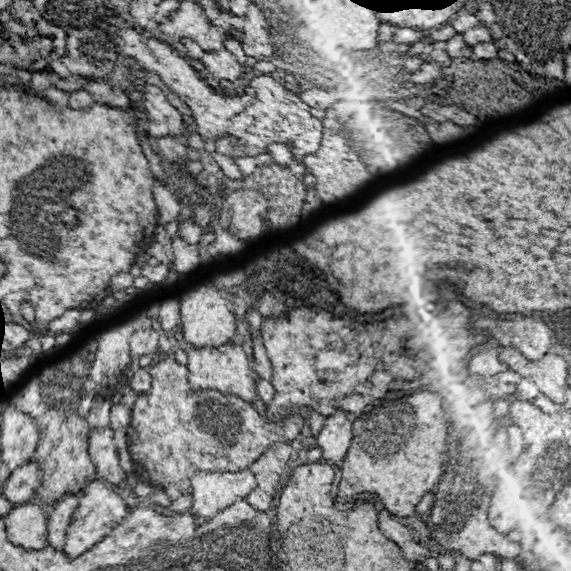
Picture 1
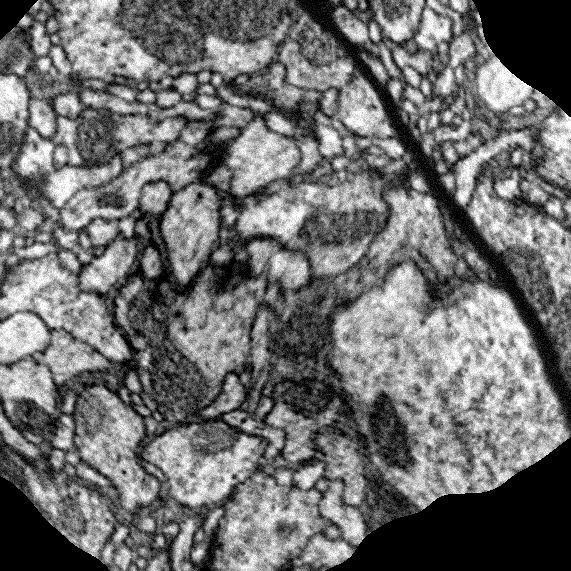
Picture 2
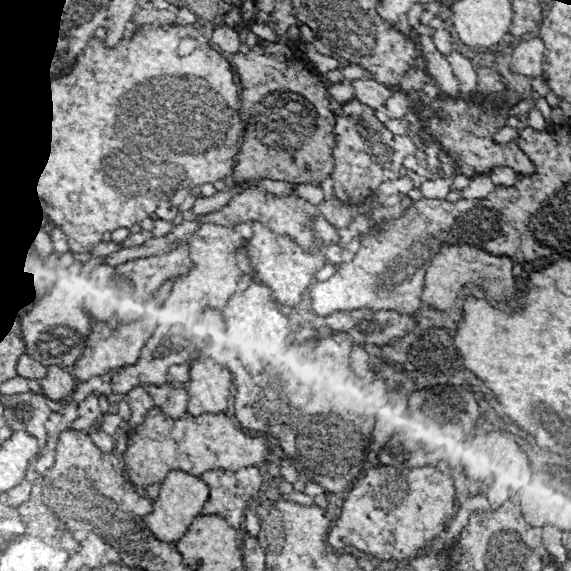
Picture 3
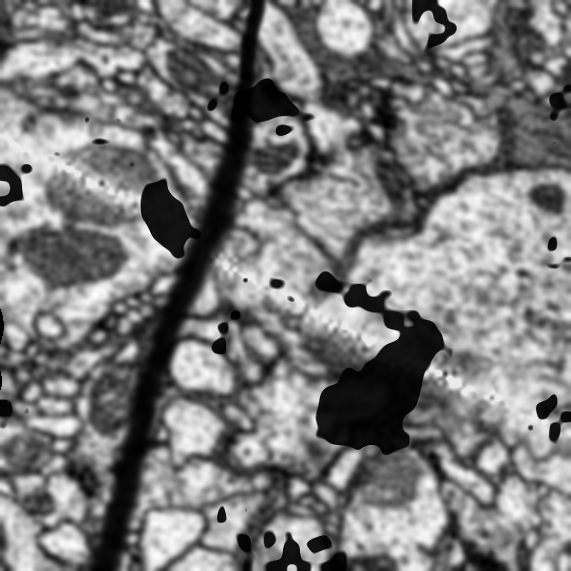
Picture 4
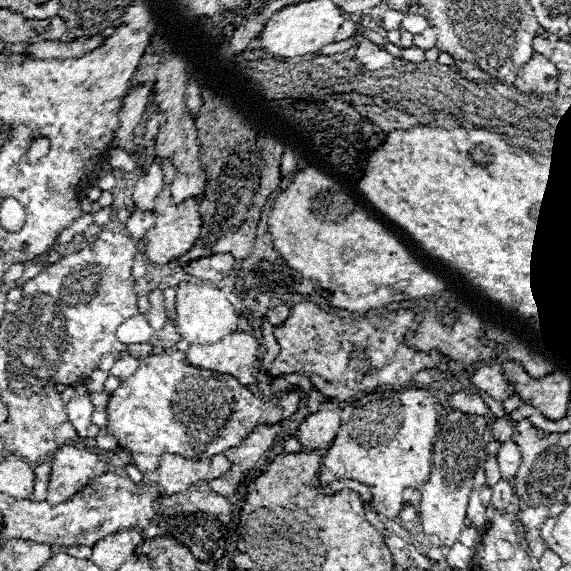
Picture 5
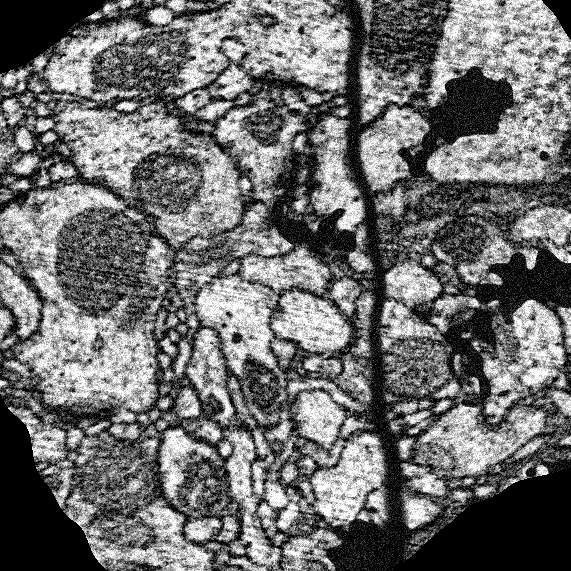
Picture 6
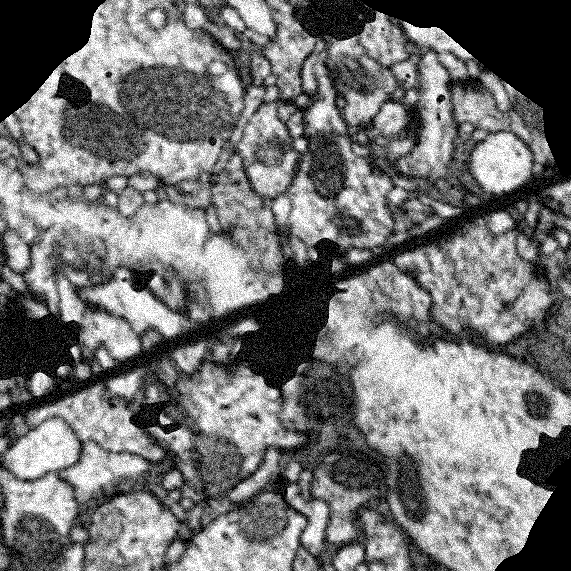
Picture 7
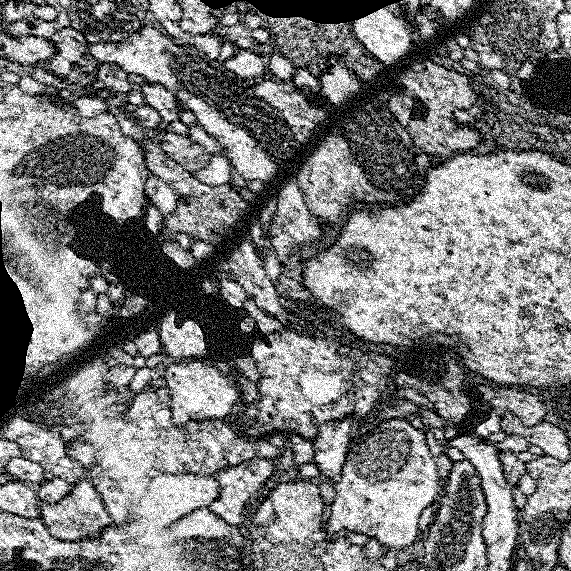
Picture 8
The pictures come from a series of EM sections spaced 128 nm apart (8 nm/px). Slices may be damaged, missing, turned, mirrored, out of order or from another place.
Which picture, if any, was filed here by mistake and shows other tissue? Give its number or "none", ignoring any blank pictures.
none

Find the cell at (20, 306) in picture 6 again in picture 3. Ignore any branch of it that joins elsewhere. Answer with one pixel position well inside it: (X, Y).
(123, 5)

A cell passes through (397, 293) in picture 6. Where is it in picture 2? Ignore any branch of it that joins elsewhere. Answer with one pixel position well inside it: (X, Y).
(232, 397)

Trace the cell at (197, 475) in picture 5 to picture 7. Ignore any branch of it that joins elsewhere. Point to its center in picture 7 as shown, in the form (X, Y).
(48, 446)

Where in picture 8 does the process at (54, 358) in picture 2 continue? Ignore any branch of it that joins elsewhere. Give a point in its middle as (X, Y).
(238, 485)

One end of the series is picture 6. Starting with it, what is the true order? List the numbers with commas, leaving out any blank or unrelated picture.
6, 3, 2, 7, 4, 8, 1, 5

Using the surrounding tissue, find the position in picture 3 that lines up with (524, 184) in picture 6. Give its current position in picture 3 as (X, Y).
(523, 421)

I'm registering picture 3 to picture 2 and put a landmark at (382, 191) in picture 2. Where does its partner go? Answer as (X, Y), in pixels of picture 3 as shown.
(399, 233)

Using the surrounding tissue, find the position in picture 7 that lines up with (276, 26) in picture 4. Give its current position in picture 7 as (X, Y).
(432, 126)

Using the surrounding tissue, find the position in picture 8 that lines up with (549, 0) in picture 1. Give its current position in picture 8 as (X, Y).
(528, 33)

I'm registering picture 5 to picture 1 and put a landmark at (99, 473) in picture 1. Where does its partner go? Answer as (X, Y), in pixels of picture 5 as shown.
(75, 440)

